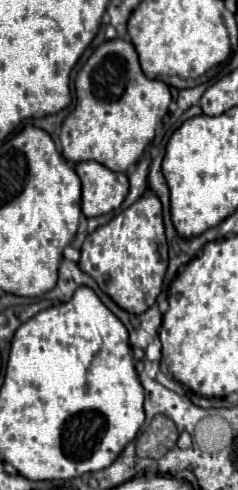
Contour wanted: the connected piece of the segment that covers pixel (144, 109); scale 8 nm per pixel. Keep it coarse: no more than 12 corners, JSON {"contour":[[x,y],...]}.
{"contour":[[105,41],[75,77],[63,157],[137,163],[171,103],[133,43]]}

